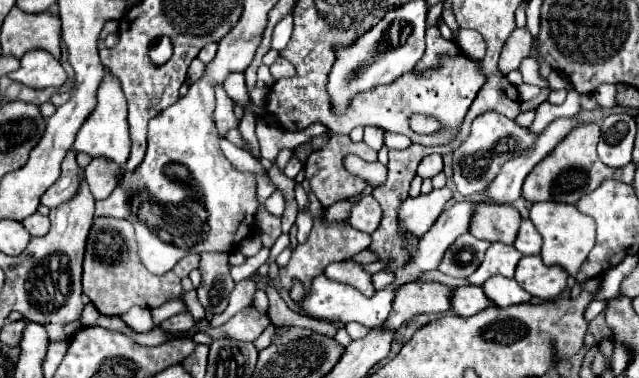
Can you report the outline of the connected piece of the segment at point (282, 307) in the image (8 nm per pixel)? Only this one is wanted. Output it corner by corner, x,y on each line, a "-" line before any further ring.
266,288
266,294
268,294
268,300
270,300
270,306
268,306
268,318
272,320
274,326
282,326
282,324
292,324
292,326
298,326
298,328
308,328
308,330
314,330
318,334
326,334
330,338
336,336
336,328
328,322
320,322
320,320
314,320
310,316
302,316
294,310
290,310
290,306
280,298
280,294
274,290
274,288

